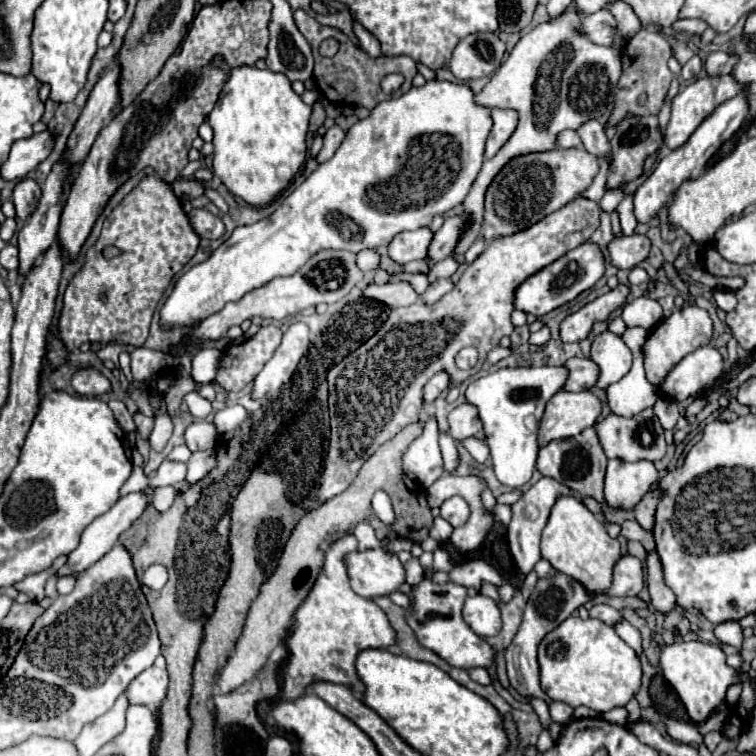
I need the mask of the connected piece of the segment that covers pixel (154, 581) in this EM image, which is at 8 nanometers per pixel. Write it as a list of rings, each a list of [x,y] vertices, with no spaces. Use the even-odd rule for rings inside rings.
[[[156,563],[156,565],[150,565],[150,567],[144,571],[142,583],[148,585],[150,589],[154,589],[154,591],[160,591],[160,589],[164,587],[166,579],[168,579],[168,571],[166,571],[166,567]]]

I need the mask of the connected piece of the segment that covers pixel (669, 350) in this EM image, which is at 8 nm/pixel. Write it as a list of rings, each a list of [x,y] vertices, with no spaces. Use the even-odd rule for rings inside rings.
[[[688,305],[678,311],[674,311],[668,319],[664,319],[646,339],[644,343],[644,367],[646,367],[646,379],[660,387],[668,375],[688,353],[696,351],[702,345],[708,345],[712,339],[712,321],[704,309],[698,305]]]

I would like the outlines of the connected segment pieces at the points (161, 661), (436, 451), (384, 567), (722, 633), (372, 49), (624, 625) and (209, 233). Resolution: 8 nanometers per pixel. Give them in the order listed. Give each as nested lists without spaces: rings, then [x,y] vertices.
[[[160,655],[154,665],[150,665],[146,671],[142,671],[126,689],[126,695],[130,703],[134,705],[146,705],[146,707],[160,707],[168,693],[168,671],[166,671],[166,659]]]
[[[432,417],[426,419],[424,431],[404,455],[404,473],[422,487],[434,485],[444,475],[444,461],[438,445],[438,427]]]
[[[384,549],[354,551],[346,559],[352,589],[366,599],[390,595],[406,581],[406,571],[400,559],[388,555]]]
[[[726,621],[726,623],[716,625],[714,635],[716,635],[723,644],[731,645],[738,651],[741,651],[743,643],[743,629],[738,625],[738,621]]]
[[[358,21],[352,23],[352,29],[354,29],[354,35],[356,35],[358,41],[360,41],[360,47],[362,47],[370,57],[380,57],[380,55],[382,55],[382,51],[380,51],[380,41],[378,41],[374,35],[370,35]]]
[[[620,619],[616,625],[614,625],[614,629],[616,629],[616,633],[640,655],[642,653],[642,647],[640,647],[640,643],[642,643],[642,639],[640,639],[640,633],[638,633],[638,629],[634,629],[626,619]]]
[[[192,209],[192,213],[188,215],[190,223],[194,227],[196,233],[202,233],[206,239],[218,239],[218,231],[222,227],[222,235],[224,235],[224,223],[220,217],[208,213],[206,209]]]

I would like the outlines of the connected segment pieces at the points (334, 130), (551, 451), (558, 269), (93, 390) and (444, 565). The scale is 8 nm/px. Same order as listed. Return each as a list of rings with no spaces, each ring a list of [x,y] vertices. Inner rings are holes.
[[[338,125],[330,127],[330,129],[326,131],[326,135],[324,135],[324,145],[322,145],[322,149],[320,149],[320,153],[318,153],[316,161],[318,161],[318,163],[328,161],[328,159],[336,153],[338,145],[342,143],[342,139],[344,139],[344,131],[342,131]]]
[[[588,427],[586,431],[582,431],[576,437],[570,439],[556,439],[550,441],[548,445],[540,447],[538,453],[538,471],[544,477],[552,477],[556,481],[560,481],[562,485],[570,487],[572,491],[576,491],[582,497],[594,497],[598,501],[604,501],[602,495],[602,485],[604,485],[604,471],[606,471],[606,455],[602,451],[602,445],[598,441],[598,435],[592,427]]]
[[[586,241],[586,243],[578,245],[576,249],[568,251],[564,257],[546,265],[538,273],[530,275],[526,281],[522,281],[514,291],[514,307],[524,313],[542,317],[542,315],[550,313],[552,309],[562,307],[564,303],[576,299],[582,291],[590,289],[604,275],[604,271],[606,271],[606,259],[604,259],[600,245]]]
[[[80,369],[76,371],[76,375],[72,377],[72,387],[80,393],[80,395],[88,395],[88,397],[96,397],[100,393],[106,393],[110,389],[110,381],[106,377],[102,377],[98,371],[94,369]]]
[[[438,547],[438,549],[434,551],[434,565],[432,565],[432,567],[438,569],[438,571],[450,571],[450,569],[452,569],[450,555],[448,555],[442,547]]]

